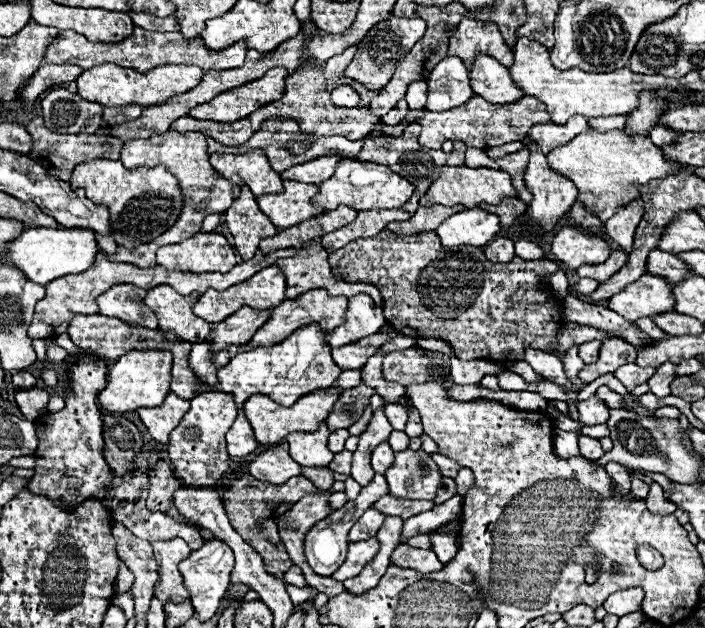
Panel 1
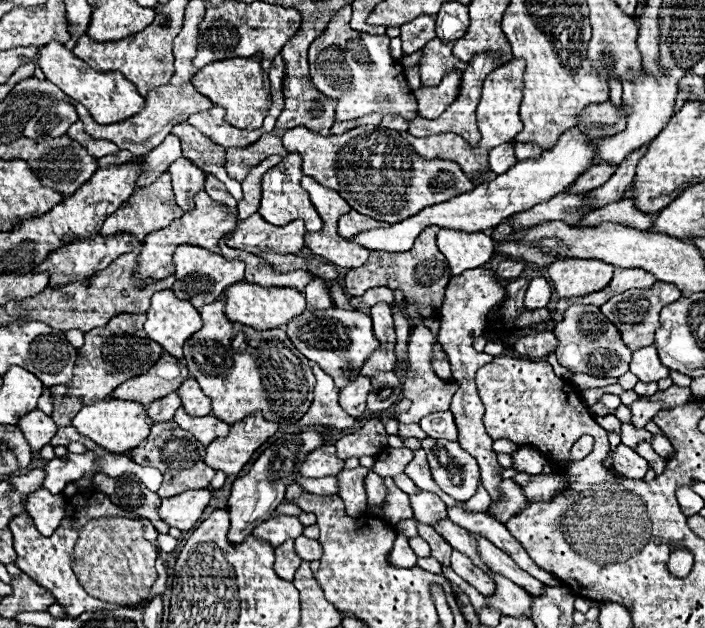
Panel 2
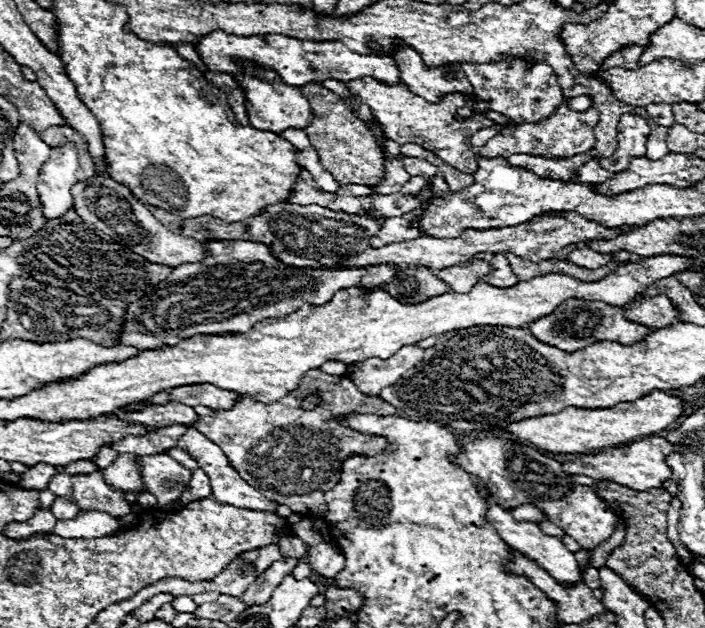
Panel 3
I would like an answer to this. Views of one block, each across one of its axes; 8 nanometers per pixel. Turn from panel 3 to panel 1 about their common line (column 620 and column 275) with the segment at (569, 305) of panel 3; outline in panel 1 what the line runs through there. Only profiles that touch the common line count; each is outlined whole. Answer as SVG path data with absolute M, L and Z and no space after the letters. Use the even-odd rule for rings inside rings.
M316 288L316 290L308 290L304 294L300 294L294 300L284 300L280 306L276 306L272 310L272 318L266 322L266 326L262 326L252 340L242 346L242 350L252 350L258 346L274 346L278 342L282 342L284 338L288 338L288 334L292 334L296 328L304 326L304 324L320 324L326 332L332 332L336 326L340 326L340 322L344 322L344 310L348 308L348 298L346 296L330 296L326 290Z

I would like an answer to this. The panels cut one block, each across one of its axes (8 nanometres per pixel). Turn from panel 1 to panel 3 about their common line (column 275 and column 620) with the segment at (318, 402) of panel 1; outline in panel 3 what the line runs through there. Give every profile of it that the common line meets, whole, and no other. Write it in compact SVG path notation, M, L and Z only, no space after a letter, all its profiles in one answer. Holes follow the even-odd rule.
M650 392L644 398L634 402L620 402L612 408L602 410L586 410L586 408L566 408L558 414L544 414L534 418L524 418L520 422L512 422L506 430L514 436L536 444L542 450L558 452L558 454L588 454L620 444L628 444L632 440L650 436L658 430L670 426L682 414L682 402L676 396L666 392Z

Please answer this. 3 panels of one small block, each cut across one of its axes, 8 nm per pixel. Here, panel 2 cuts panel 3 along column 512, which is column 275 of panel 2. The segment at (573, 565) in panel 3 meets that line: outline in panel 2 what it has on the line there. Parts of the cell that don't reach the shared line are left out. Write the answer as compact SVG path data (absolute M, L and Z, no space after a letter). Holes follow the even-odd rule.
M278 516L262 522L256 530L252 530L252 536L266 540L274 548L278 548L286 540L296 540L298 536L302 536L302 530L304 526L298 522L296 516Z

